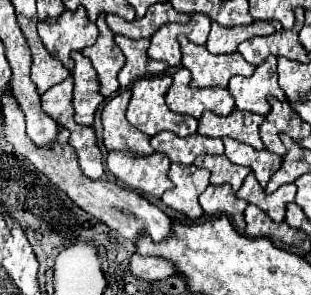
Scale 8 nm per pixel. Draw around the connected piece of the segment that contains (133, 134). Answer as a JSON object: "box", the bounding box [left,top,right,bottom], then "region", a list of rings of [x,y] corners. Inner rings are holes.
{"box":[101,90,155,156],"region":[[[119,90],[117,96],[103,106],[101,112],[103,144],[109,152],[117,150],[117,152],[131,152],[135,156],[149,156],[155,152],[149,144],[149,136],[131,126],[125,118],[129,98],[131,98],[129,90]]]}

